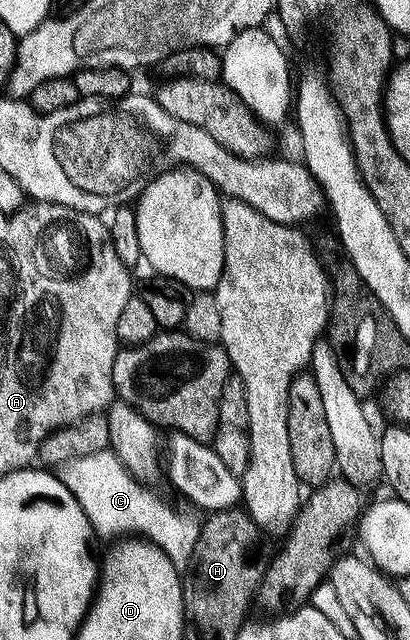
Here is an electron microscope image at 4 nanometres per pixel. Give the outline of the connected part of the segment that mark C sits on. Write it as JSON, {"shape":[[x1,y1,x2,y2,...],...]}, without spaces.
{"shape":[[108,448,93,452,93,456,81,456,77,460,62,463,57,476,61,484,73,492,77,504,81,504,85,516,89,516,91,526,100,539,142,536,146,541,160,546,176,567,186,567,197,544,200,523,174,510,161,495,154,494,151,488,136,480,125,464,121,464,114,450]]}

